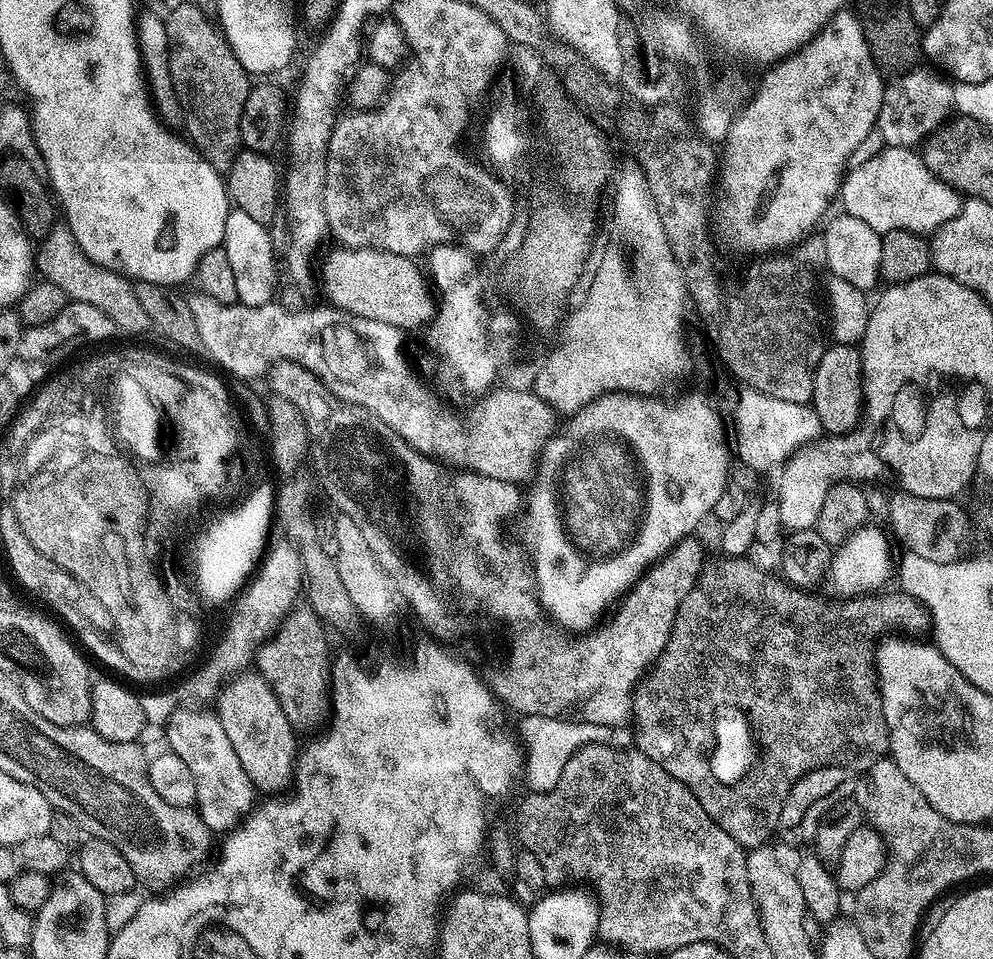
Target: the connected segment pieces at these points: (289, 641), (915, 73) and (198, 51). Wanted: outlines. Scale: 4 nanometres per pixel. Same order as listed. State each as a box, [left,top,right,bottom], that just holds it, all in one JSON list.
[[255,624,332,733],[876,69,954,148],[164,2,250,174]]

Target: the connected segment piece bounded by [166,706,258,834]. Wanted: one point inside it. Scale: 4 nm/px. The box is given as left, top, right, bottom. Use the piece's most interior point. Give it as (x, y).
(224, 796)

